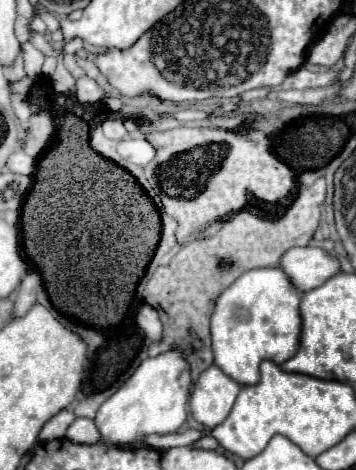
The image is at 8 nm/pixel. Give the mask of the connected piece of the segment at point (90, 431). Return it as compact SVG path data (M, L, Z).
M75 418L65 432L65 438L69 442L75 442L75 444L97 444L97 442L101 442L101 436L95 428L95 422L87 420L87 418Z

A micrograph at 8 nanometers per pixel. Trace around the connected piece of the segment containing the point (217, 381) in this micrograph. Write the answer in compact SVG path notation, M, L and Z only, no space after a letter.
M209 366L201 372L195 390L189 400L191 416L207 428L221 424L233 408L233 402L241 386L225 376L217 366Z

